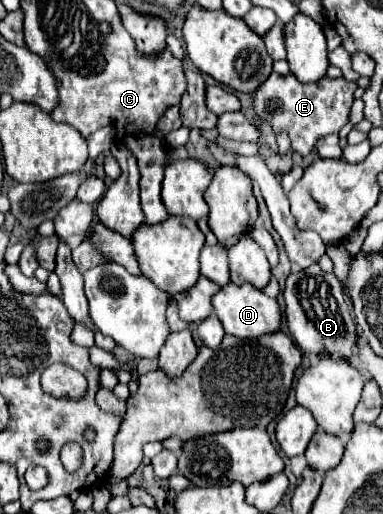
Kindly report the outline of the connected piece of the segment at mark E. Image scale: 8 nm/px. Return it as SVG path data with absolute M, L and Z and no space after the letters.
M273 71L267 83L263 83L263 87L259 87L259 91L253 95L255 111L263 121L273 125L275 133L287 131L291 137L293 151L305 157L313 151L315 141L319 137L339 133L339 129L347 123L355 89L357 83L347 81L343 77L341 79L325 77L317 83L303 85L299 79L295 79L295 75L279 75Z

